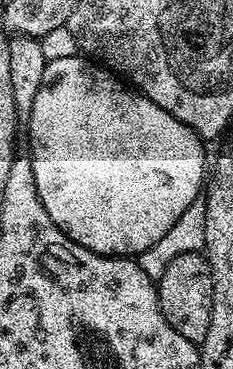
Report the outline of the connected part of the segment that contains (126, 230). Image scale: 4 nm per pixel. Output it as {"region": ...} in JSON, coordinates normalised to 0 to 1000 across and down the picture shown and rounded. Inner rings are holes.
{"region":[[[322,146],[258,149],[245,160],[210,157],[197,187],[180,198],[180,230],[163,230],[163,263],[146,263],[137,304],[112,328],[120,398],[137,407],[129,428],[146,458],[146,501],[163,512],[163,534],[180,545],[197,577],[215,577],[215,599],[232,599],[232,610],[249,610],[249,621],[266,621],[266,631],[283,631],[283,642],[300,642],[335,664],[425,691],[588,696],[618,678],[644,675],[670,653],[691,650],[725,629],[730,615],[764,599],[764,588],[777,588],[781,577],[811,566],[820,550],[863,537],[884,507],[880,390],[858,369],[837,366],[798,339],[781,339],[781,328],[730,317],[730,306],[712,306],[712,295],[661,285],[661,274],[644,274],[562,233],[536,230],[459,182],[356,146]]]}

